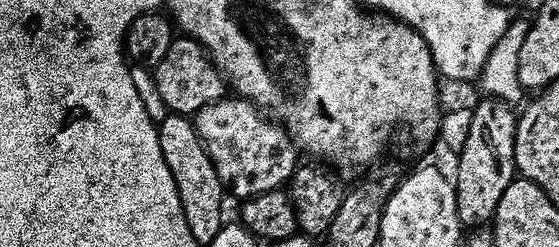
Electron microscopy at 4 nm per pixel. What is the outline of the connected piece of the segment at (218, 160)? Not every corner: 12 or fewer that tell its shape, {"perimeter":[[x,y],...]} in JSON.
{"perimeter":[[247,98],[201,107],[197,135],[238,199],[280,188],[295,142]]}

